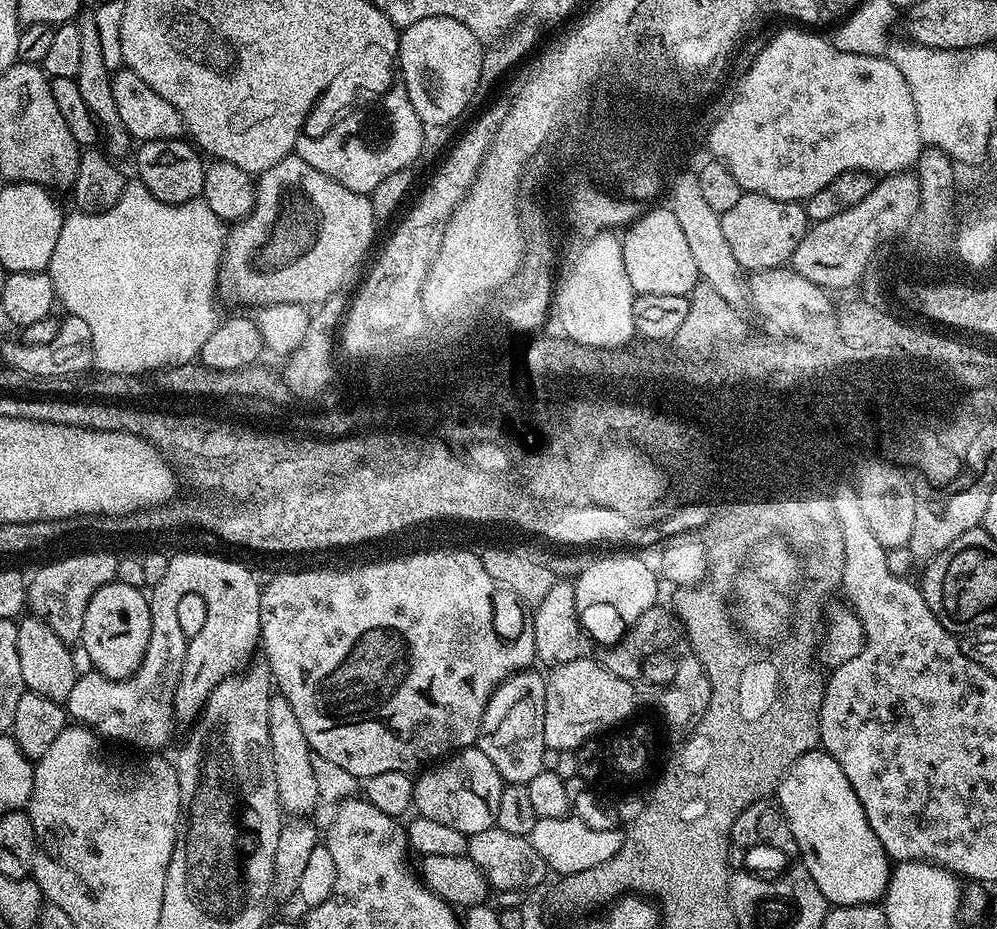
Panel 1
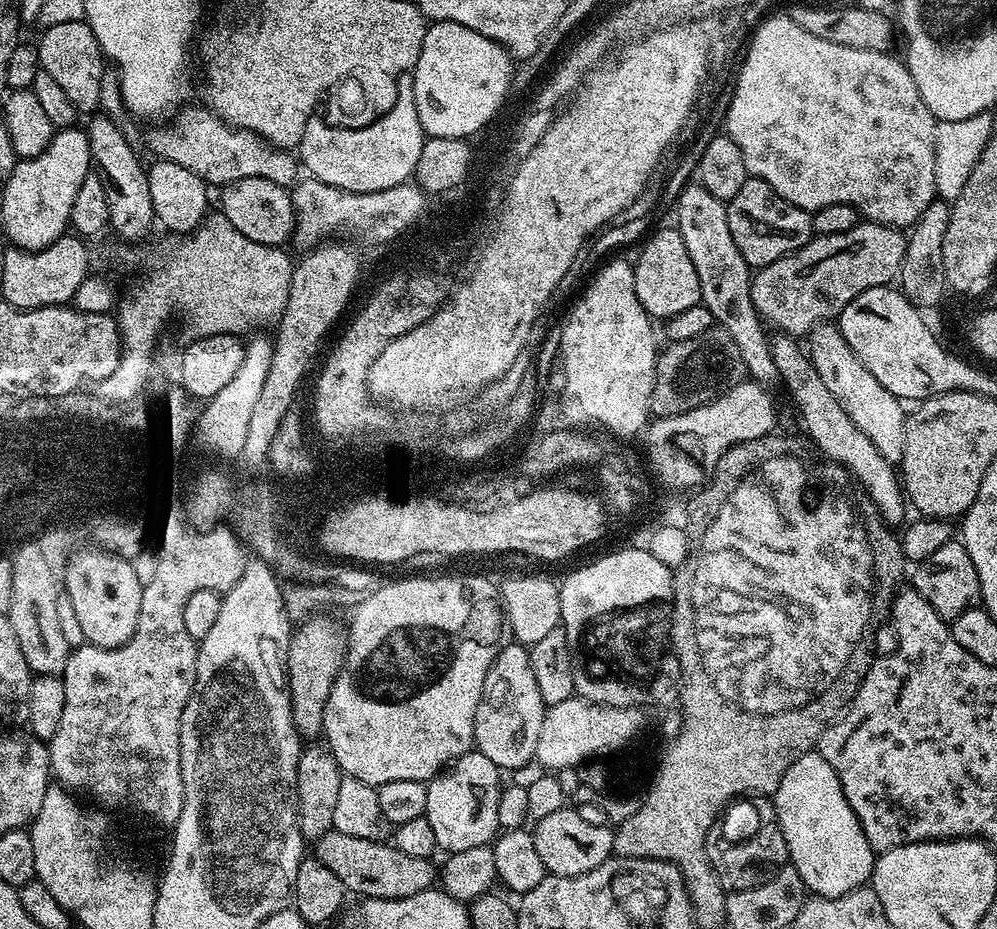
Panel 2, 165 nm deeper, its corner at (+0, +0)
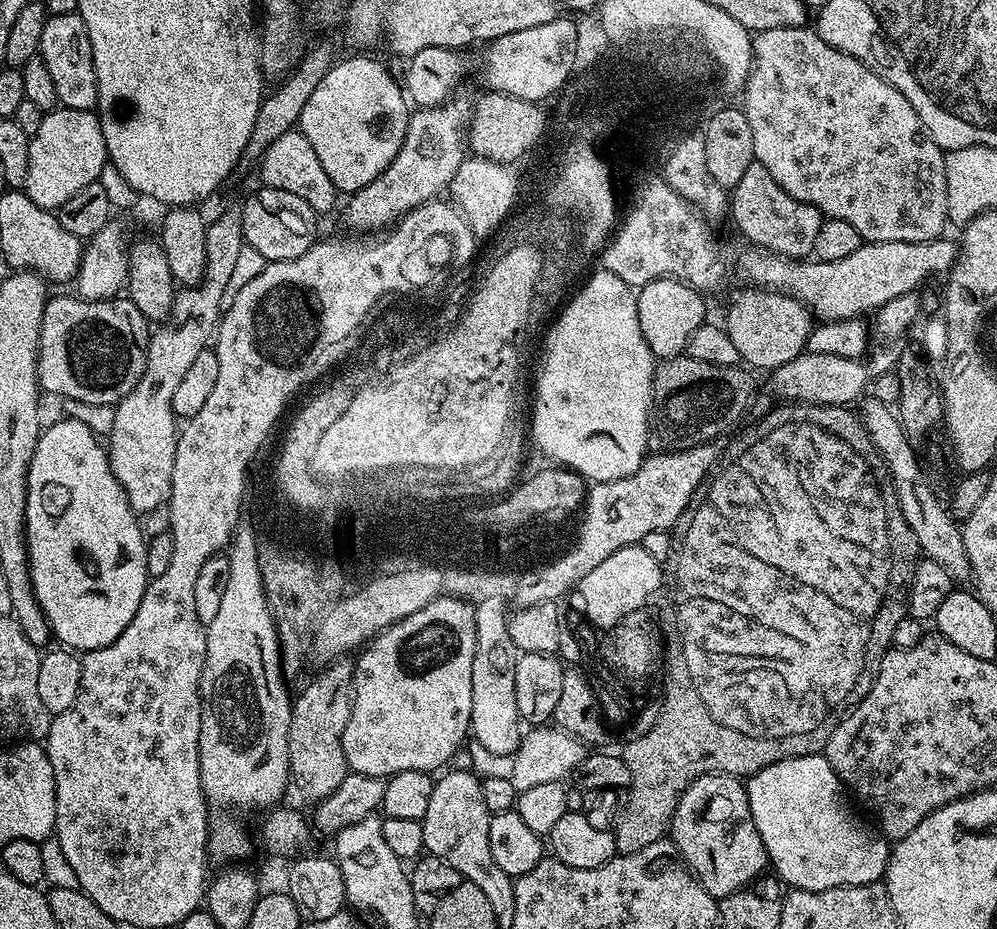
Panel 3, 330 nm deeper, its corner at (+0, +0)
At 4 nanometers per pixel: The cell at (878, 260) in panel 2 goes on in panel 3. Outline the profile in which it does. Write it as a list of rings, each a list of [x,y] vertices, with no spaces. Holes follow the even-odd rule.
[[[755,286],[747,287],[746,290],[733,298],[728,308],[728,317],[722,320],[722,327],[730,334],[745,365],[767,370],[786,366],[786,362],[798,358],[808,347],[808,336],[814,329],[812,313],[801,300],[786,296],[783,292]]]

